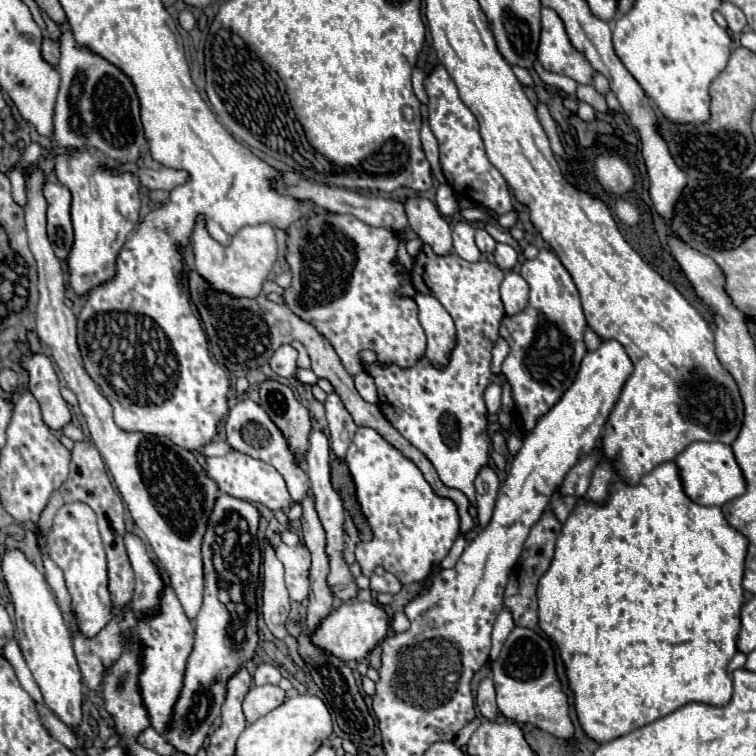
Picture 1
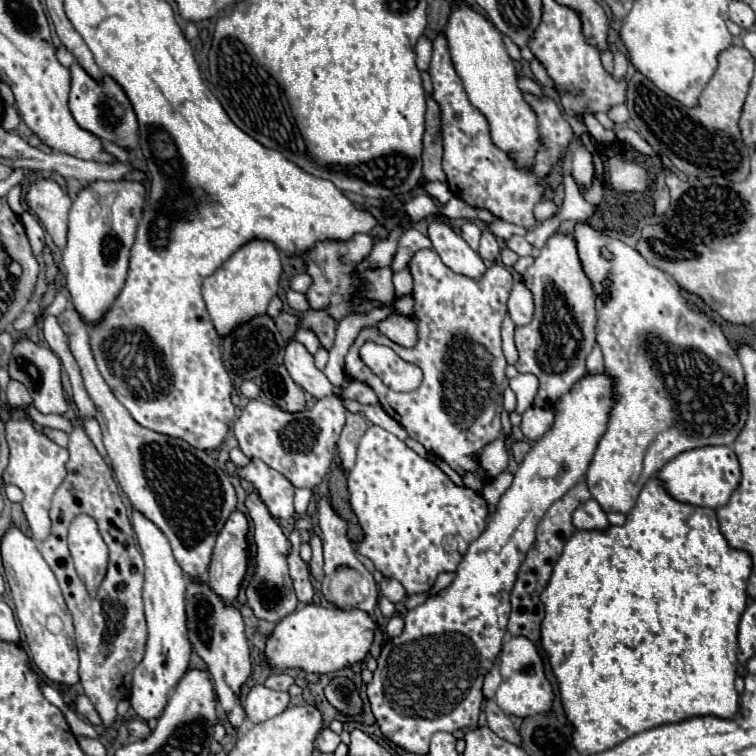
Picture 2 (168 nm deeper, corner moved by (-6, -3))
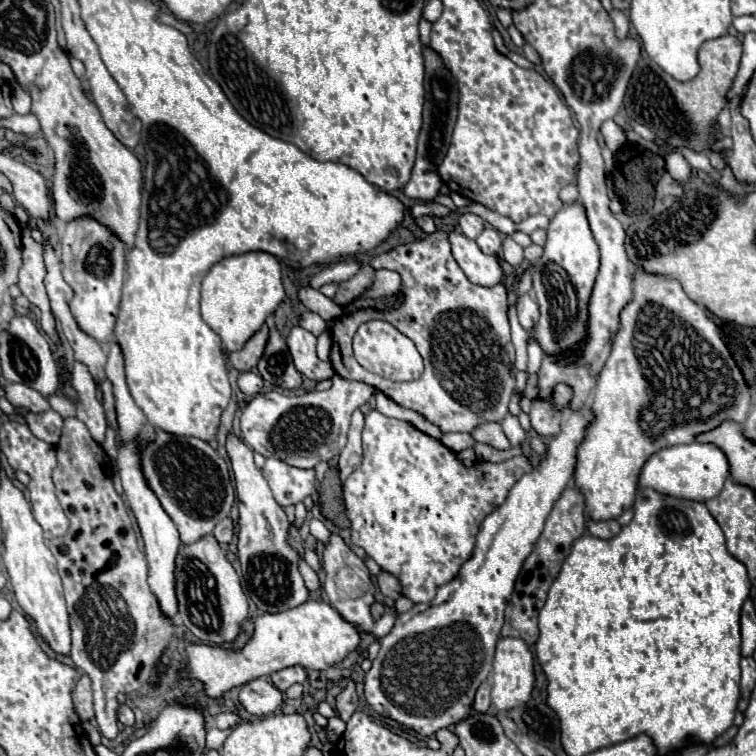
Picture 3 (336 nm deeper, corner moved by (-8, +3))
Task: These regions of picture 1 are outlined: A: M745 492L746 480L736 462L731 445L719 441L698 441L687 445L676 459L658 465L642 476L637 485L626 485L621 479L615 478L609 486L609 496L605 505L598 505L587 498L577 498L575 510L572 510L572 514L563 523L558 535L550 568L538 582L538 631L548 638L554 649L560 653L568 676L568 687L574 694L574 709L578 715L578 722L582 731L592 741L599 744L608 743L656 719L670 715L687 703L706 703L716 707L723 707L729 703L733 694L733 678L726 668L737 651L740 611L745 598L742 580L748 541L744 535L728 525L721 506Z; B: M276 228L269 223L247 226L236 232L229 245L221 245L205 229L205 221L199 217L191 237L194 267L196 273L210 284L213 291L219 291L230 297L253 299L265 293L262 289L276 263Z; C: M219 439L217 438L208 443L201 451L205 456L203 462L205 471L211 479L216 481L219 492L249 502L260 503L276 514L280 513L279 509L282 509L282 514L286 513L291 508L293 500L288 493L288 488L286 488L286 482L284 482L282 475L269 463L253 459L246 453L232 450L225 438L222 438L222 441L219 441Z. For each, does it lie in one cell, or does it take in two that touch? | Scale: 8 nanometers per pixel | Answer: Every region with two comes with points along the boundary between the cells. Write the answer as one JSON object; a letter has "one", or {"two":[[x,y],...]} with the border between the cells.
{"A":{"two":[[673,460],[677,467],[683,491],[697,504],[720,507]]},"B":"one","C":{"two":[[233,450],[223,455],[207,455],[205,457]]}}

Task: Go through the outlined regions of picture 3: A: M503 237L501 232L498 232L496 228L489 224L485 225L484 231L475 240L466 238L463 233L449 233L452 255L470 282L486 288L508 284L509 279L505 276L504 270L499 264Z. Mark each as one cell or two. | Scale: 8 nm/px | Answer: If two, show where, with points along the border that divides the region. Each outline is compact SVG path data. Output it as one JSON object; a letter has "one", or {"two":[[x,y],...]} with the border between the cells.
{"A":{"two":[[475,240],[475,243],[485,253],[498,256]]}}

